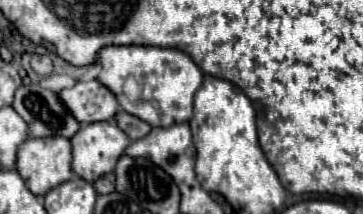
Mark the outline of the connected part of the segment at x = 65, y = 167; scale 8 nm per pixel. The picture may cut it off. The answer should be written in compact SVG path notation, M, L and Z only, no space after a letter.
M64 137L26 139L18 151L18 173L34 195L46 195L50 189L72 179L72 143Z

